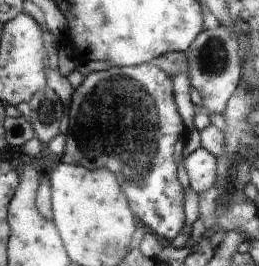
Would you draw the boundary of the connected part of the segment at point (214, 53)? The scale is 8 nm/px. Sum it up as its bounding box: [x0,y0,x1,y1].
[184,25,242,115]

